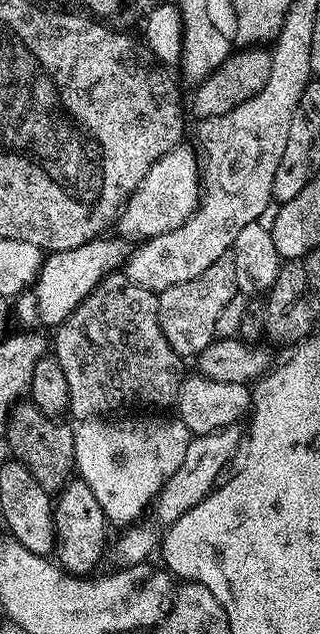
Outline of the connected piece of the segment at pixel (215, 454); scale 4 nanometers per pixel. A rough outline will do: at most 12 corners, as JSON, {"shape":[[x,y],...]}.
{"shape":[[237,424],[192,437],[142,520],[115,550],[144,563],[208,496],[242,447]]}

